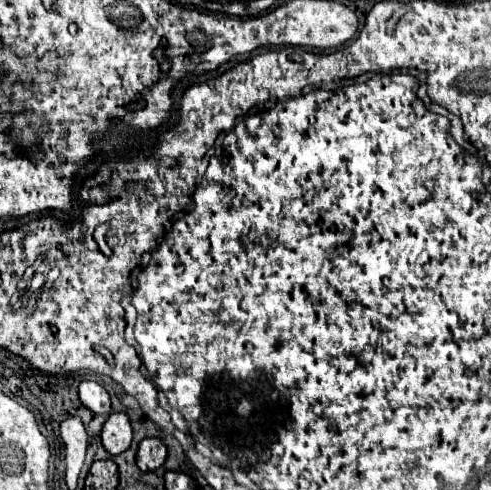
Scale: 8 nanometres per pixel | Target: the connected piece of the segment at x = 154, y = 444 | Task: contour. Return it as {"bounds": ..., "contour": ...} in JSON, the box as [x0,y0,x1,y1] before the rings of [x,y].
{"bounds":[137,437,167,471],"contour":[[[147,437],[139,445],[137,465],[141,471],[153,471],[165,463],[165,457],[167,457],[167,447],[159,439]]]}

